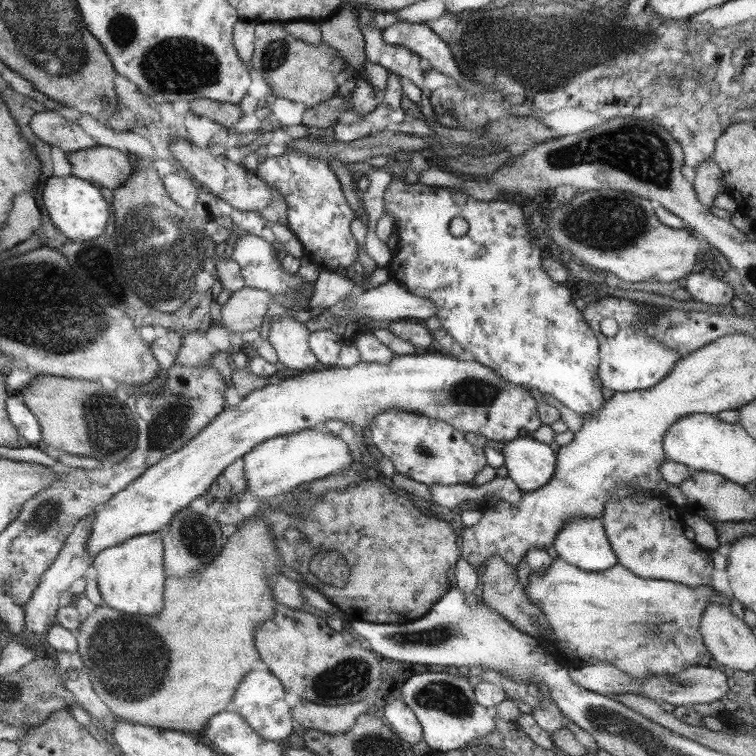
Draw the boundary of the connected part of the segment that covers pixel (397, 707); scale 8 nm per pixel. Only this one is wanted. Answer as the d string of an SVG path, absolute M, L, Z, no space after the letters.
M402 698L390 700L388 704L379 706L378 712L410 747L422 740L422 726L419 719Z

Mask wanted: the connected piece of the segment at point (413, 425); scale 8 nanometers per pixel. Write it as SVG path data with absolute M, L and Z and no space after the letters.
M392 409L384 410L371 422L368 430L375 444L376 455L389 458L396 473L409 476L426 486L466 485L468 480L474 480L476 474L486 466L484 450L468 444L464 433L443 420Z

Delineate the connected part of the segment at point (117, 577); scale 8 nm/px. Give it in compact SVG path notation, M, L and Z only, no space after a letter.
M160 531L140 534L118 543L116 547L102 550L93 560L97 570L97 583L105 606L128 614L154 616L164 608L164 566L162 566L162 534Z

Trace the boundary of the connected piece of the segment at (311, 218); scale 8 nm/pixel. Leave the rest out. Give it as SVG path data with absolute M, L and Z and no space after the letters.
M289 150L280 156L266 157L255 172L286 199L287 225L303 243L310 259L319 269L339 273L352 281L355 276L354 262L358 258L358 242L350 234L350 224L356 216L346 204L339 178L334 176L326 161L302 151Z

